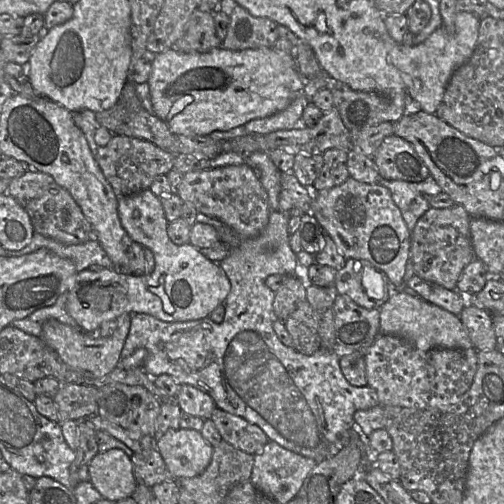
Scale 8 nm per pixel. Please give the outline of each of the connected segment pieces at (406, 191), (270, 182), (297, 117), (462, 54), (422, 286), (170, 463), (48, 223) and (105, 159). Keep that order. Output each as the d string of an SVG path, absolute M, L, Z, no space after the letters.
M430 175L421 182L379 179L377 182L389 189L394 203L398 206L407 225L412 232L419 218L431 207L425 195L437 195L441 187Z
M256 151L247 158L246 163L255 171L262 186L266 190L270 210L280 211L281 171L272 162L269 153Z
M302 92L284 110L265 118L253 119L244 126L248 133L259 134L296 128L301 124L308 102L309 99Z
M458 11L453 31L444 26L436 29L420 44L396 42L390 50L391 63L406 79L407 95L418 109L435 114L441 104L452 74L472 56L479 36L481 18Z
M413 275L406 284L419 294L423 300L458 317L465 306L465 295L460 294L457 290L449 290L440 285L428 283L417 275Z
M179 427L158 435L156 449L174 478L180 479L203 473L211 462L214 447L204 439L200 431Z
M31 169L11 179L7 193L28 213L34 231L65 245L84 243L94 238L94 230L71 194L59 186L52 176Z
M120 134L113 135L106 145L98 147L95 154L98 165L118 197L149 189L158 175L166 175L173 169L175 157L150 141Z

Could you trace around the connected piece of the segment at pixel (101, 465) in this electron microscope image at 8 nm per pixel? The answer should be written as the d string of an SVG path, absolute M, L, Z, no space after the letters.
M121 449L99 452L90 461L88 473L103 498L114 502L131 497L137 486L132 460Z

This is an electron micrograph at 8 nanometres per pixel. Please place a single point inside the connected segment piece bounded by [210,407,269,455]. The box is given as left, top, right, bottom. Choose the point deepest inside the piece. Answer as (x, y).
(242, 434)

